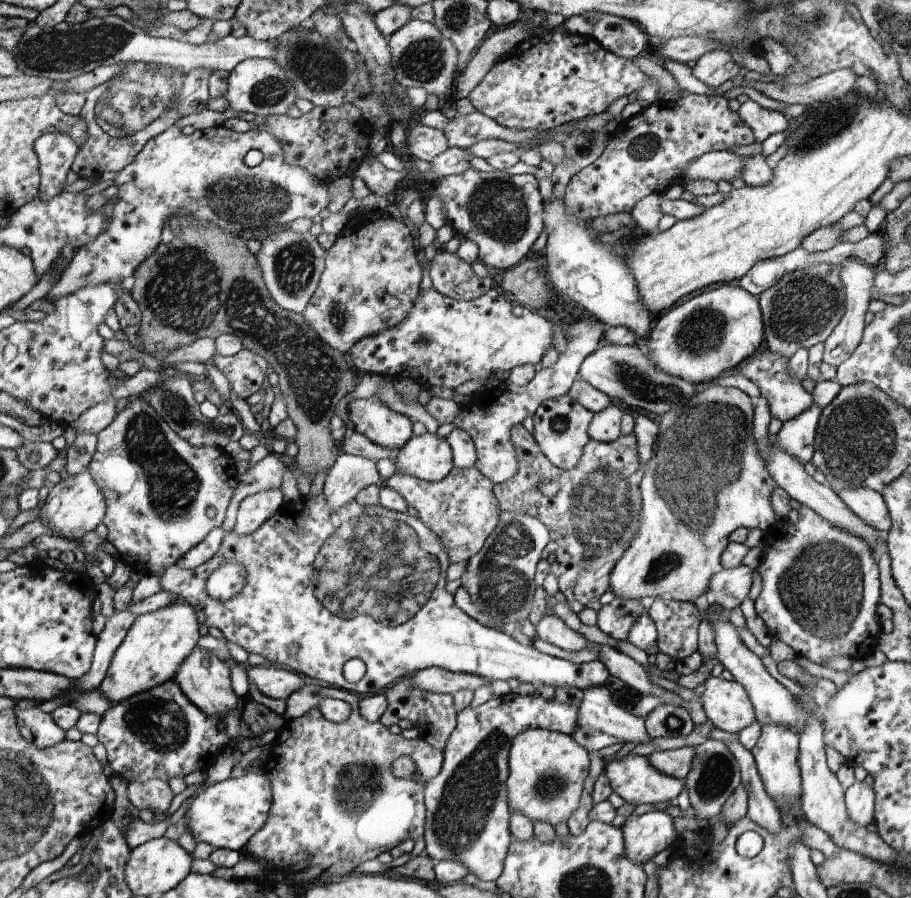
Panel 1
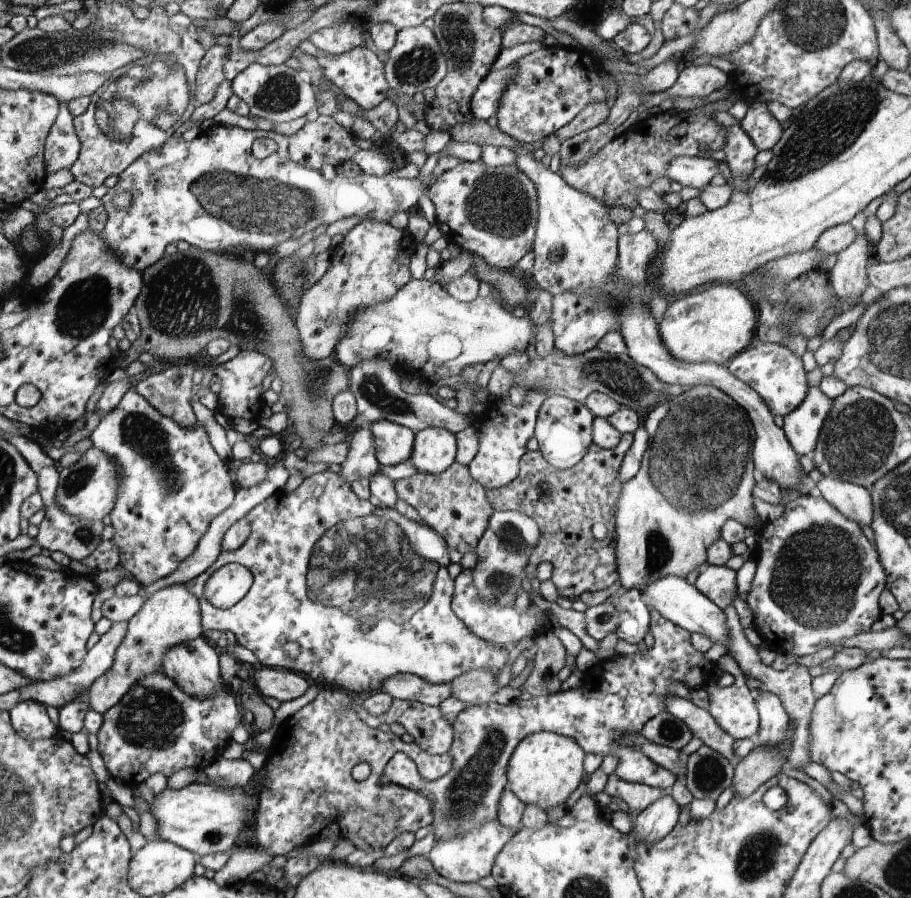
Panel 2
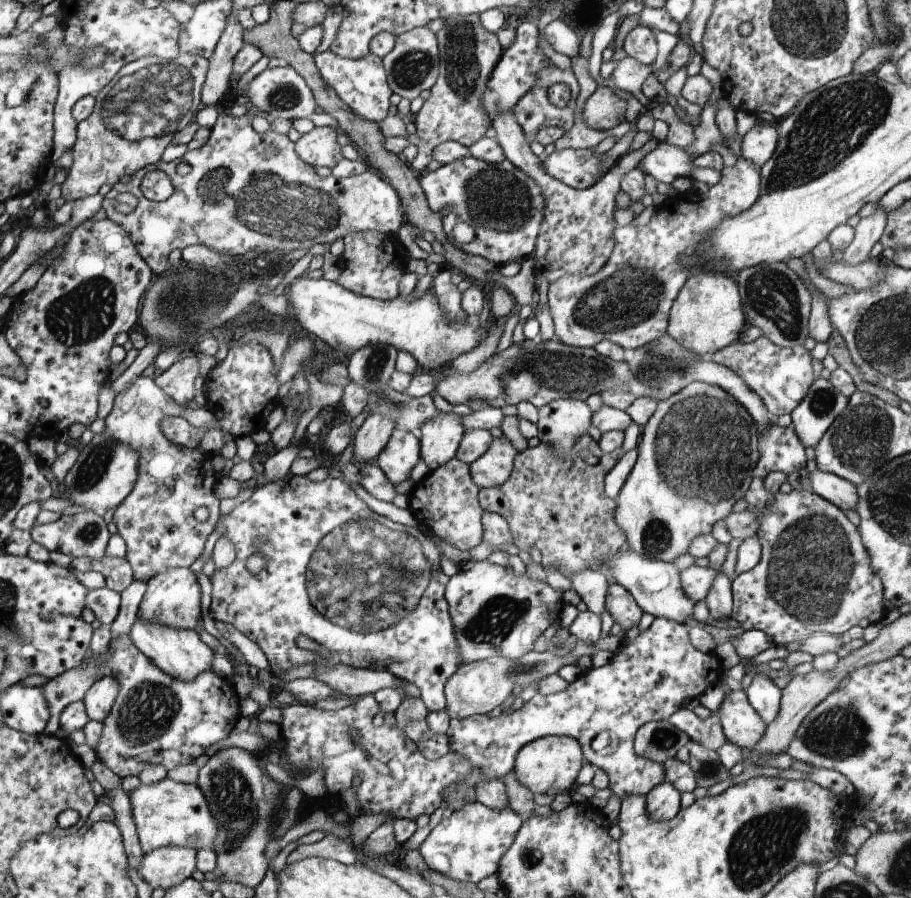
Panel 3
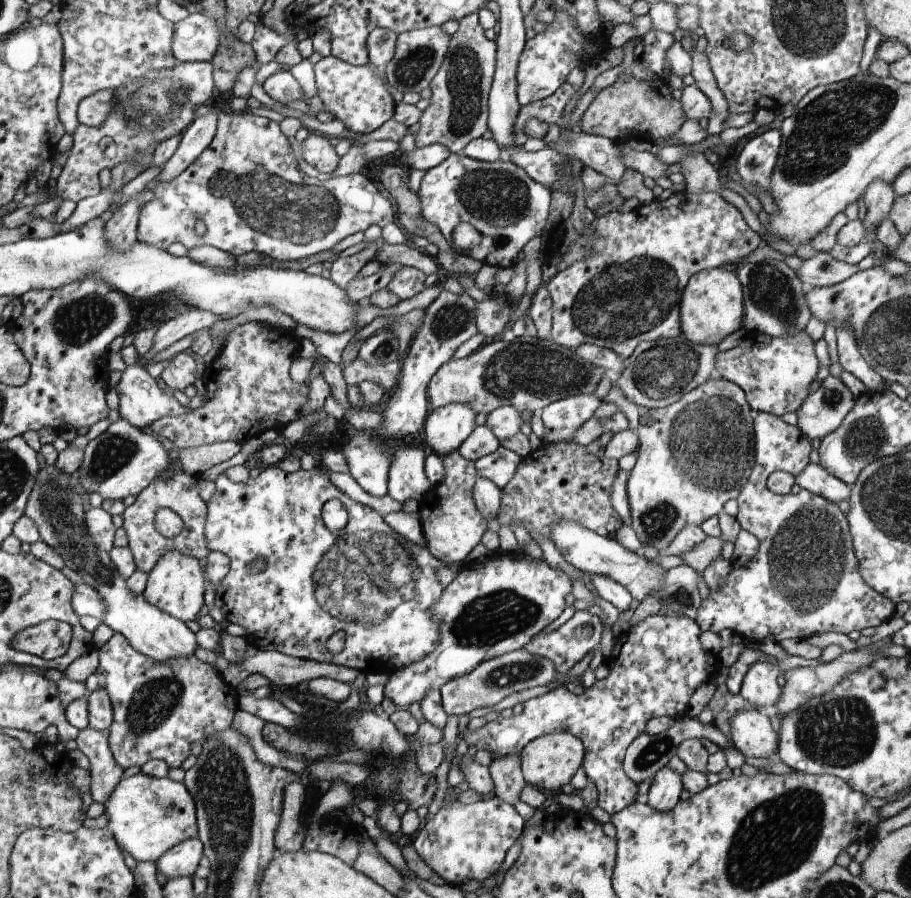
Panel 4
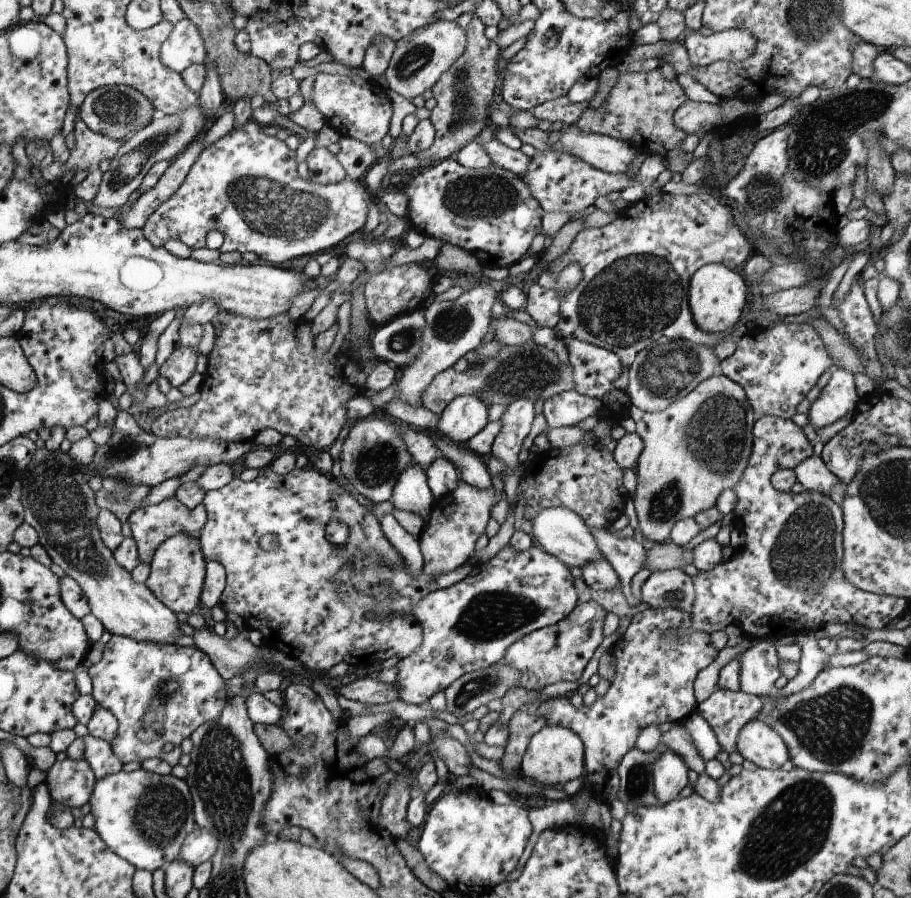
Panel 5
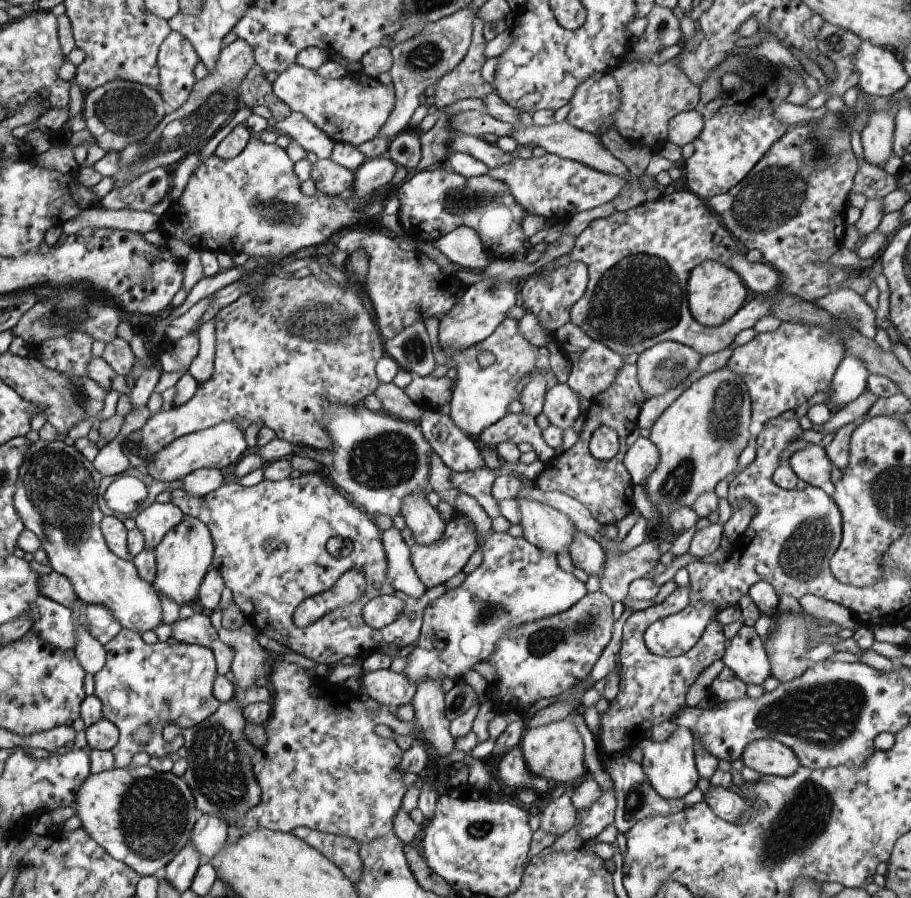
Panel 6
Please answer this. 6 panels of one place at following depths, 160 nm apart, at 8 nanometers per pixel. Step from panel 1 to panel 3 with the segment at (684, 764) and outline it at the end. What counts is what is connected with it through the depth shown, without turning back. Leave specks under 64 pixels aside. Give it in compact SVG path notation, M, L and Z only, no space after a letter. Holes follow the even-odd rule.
M654 618L650 628L635 641L629 640L626 635L622 638L623 647L612 654L608 664L592 668L588 673L580 676L569 684L566 690L554 694L535 694L529 701L513 712L503 710L498 716L488 714L474 715L466 718L455 718L449 722L445 735L449 738L450 752L458 753L473 763L472 772L468 778L456 781L448 785L443 794L443 802L447 812L463 809L467 804L472 804L472 790L479 783L503 779L512 772L515 766L515 758L520 749L529 742L548 735L568 735L579 739L580 746L584 749L588 762L596 768L604 770L609 778L610 790L613 790L621 800L630 794L647 795L655 786L662 784L665 773L662 765L654 764L635 751L635 736L638 729L650 721L668 721L686 698L700 697L708 687L716 685L722 678L724 669L721 667L720 658L714 653L700 652L692 646L689 637L689 627L686 624L665 619ZM600 732L608 732L610 744L602 750L592 749L592 742Z

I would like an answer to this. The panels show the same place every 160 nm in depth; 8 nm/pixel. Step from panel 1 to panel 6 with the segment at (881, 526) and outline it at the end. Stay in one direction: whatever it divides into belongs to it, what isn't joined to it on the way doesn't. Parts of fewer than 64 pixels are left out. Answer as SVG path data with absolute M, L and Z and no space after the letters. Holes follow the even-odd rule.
M808 444L802 450L794 452L788 463L796 477L811 487L821 487L822 484L831 479L831 461L828 459L824 448L819 445Z

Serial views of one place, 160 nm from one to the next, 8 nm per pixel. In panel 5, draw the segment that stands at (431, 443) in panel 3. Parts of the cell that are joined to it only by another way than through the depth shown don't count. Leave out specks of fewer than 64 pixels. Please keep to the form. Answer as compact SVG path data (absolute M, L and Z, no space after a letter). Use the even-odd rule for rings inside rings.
M476 395L456 397L440 413L436 432L458 445L470 441L488 422L489 407Z

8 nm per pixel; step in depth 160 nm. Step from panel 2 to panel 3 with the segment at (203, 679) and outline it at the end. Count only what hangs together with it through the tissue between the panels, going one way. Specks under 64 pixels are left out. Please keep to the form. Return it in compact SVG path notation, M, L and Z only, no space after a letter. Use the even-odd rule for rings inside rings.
M138 616L134 626L130 629L129 637L156 666L159 666L175 679L189 683L194 681L199 674L211 670L214 652L200 640L197 632L173 629L164 625L153 625L144 622Z

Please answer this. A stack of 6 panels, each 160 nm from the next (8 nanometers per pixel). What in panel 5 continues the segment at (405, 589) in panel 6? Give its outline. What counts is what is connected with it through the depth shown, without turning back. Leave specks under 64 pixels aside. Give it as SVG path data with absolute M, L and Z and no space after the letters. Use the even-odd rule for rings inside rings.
M392 514L384 515L381 521L384 534L400 550L411 571L416 574L422 572L424 559L418 537L409 534Z

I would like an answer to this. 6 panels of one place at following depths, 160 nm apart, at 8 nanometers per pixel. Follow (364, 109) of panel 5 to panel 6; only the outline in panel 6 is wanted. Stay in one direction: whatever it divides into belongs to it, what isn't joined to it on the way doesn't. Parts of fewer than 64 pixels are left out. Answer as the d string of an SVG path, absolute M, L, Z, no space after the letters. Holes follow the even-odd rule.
M292 64L271 84L278 98L292 111L301 112L320 127L334 142L342 141L358 146L379 136L394 108L393 86L387 88L377 77L360 71L338 79L325 79L308 67Z

